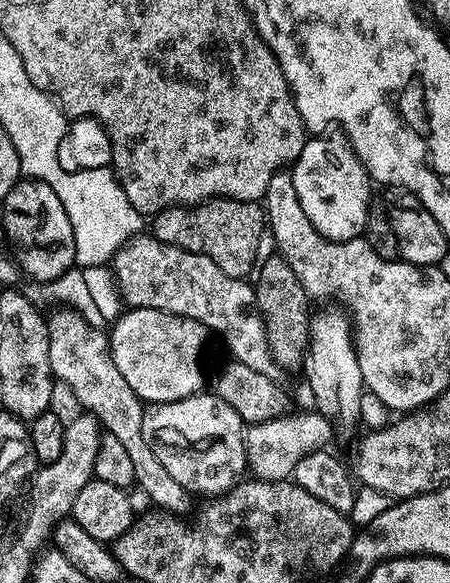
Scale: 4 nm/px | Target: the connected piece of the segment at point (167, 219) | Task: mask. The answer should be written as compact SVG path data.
M217 198L195 203L193 207L166 207L153 216L152 223L152 234L155 239L161 243L176 245L180 249L188 249L192 253L200 253L216 261L216 265L220 265L220 269L224 269L224 273L228 273L228 277L233 279L246 279L249 271L251 270L251 274L258 263L258 246L260 237L264 234L264 211L257 202Z

